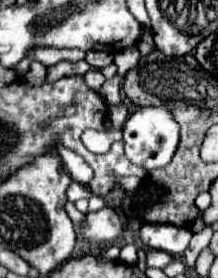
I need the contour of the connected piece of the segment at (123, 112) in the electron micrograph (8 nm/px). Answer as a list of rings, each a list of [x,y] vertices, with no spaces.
[[[110,104],[110,106],[108,106],[108,116],[110,116],[112,124],[122,130],[124,122],[126,122],[126,118],[128,118],[128,108],[126,108],[124,104]]]

